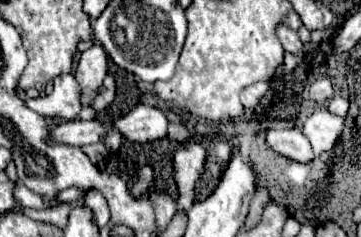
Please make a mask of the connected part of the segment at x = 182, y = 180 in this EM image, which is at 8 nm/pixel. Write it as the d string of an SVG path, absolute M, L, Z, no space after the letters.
M199 143L183 145L175 153L175 181L179 187L179 209L187 211L193 205L193 187L205 163L205 149Z

